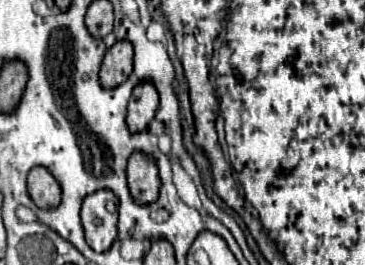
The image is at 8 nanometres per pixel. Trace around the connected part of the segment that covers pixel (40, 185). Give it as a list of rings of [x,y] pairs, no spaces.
[[[35,166],[29,172],[27,190],[29,190],[31,200],[43,210],[57,208],[61,202],[61,188],[59,188],[57,180],[51,176],[51,172],[43,166]]]

